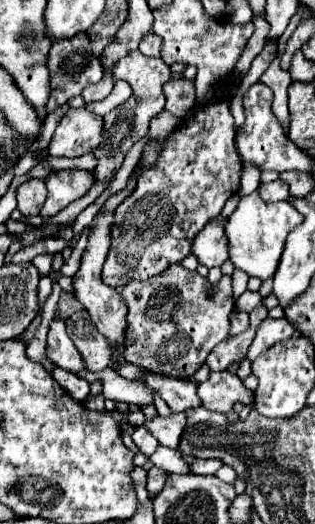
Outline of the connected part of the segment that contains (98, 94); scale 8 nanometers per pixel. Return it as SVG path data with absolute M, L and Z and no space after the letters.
M108 69L108 71L104 73L104 77L102 77L102 81L100 81L100 83L90 85L90 87L86 87L86 89L82 91L82 97L86 99L86 103L92 103L92 101L102 101L102 99L106 99L106 97L110 95L110 91L112 91L114 83L116 83L116 79L114 79L112 71Z

